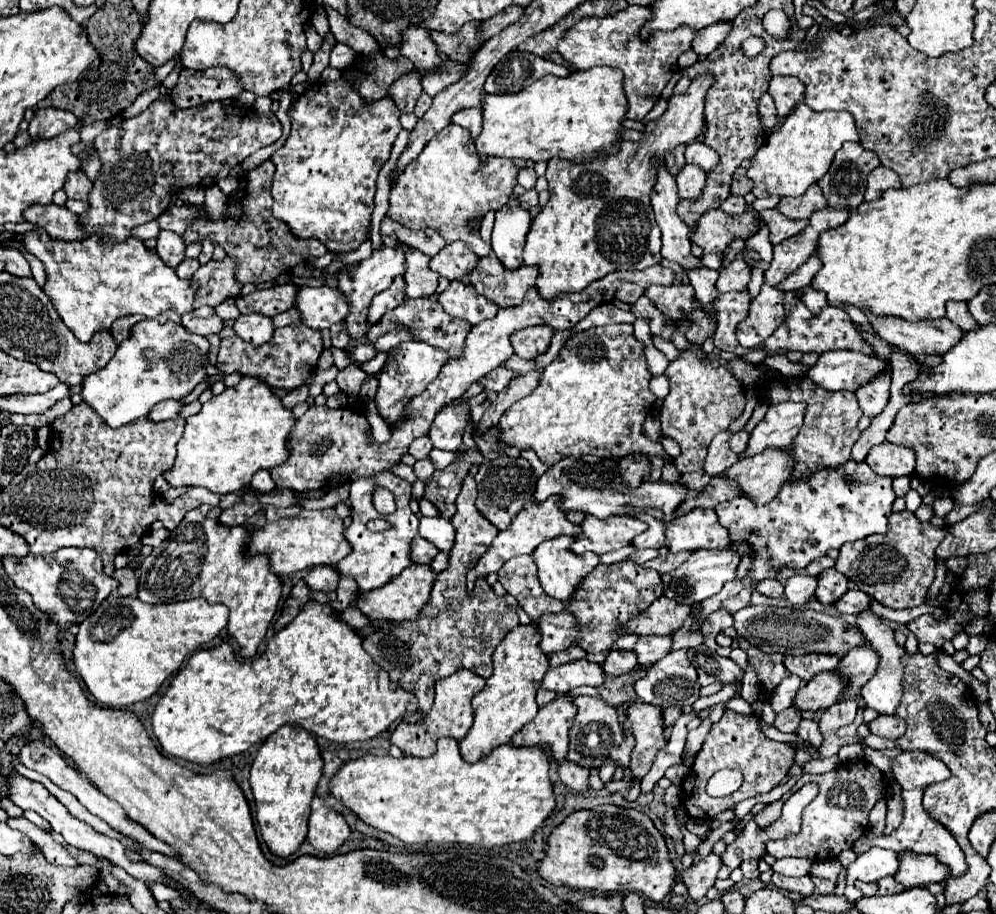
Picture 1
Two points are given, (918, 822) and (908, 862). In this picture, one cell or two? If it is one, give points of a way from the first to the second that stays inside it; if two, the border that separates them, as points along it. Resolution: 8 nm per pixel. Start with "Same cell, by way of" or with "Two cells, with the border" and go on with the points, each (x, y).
Two cells, with the border (899, 854), (905, 851), (914, 851), (915, 853), (934, 856), (938, 864), (943, 864), (946, 868), (950, 869), (948, 878)

